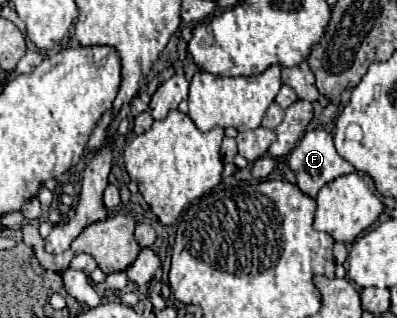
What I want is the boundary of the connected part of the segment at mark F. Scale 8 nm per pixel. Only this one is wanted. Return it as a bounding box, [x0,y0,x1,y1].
[289,127,355,197]

